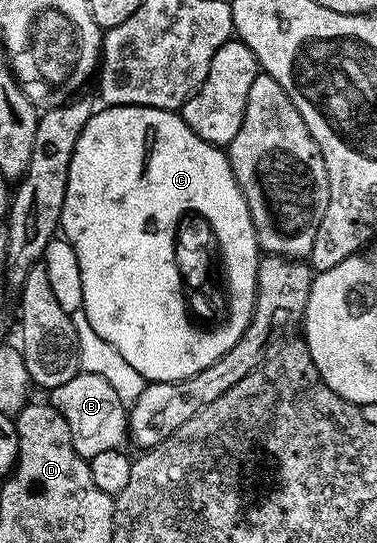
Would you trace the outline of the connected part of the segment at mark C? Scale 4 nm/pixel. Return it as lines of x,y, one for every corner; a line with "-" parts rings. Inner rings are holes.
104,106
97,109
92,119
86,124
86,128
82,128
82,136
78,136
78,144
74,144
74,156
70,160
70,168
68,169
66,200
62,204
60,230
78,256
78,268
82,268
82,296
91,327
98,332
98,336
102,336
103,340
106,340
107,344
113,345
119,355
135,371
140,372
148,382
181,382
193,374
210,368
210,364
214,364
218,358
226,356
226,352
230,352
230,348
234,348
234,344
238,344
241,332
248,325
248,320
254,316
256,289
258,288
258,262
262,257
262,251
252,227
252,217
248,211
244,193
240,191
240,186
236,182
232,165
228,163
227,153
221,147
194,136
194,132
190,132
190,128
179,113
159,110
153,106
-
184,206
196,206
196,210
204,210
204,214
208,214
208,218
212,218
212,226
216,226
216,231
220,233
220,242
224,242
224,258
228,258
228,275
232,278
232,306
228,310
228,317
211,328
201,328
192,321
188,313
188,305
184,302
184,289
180,283
180,273
178,267
174,265
178,239
176,233
172,231
172,222
178,222
178,215
180,210
184,210

